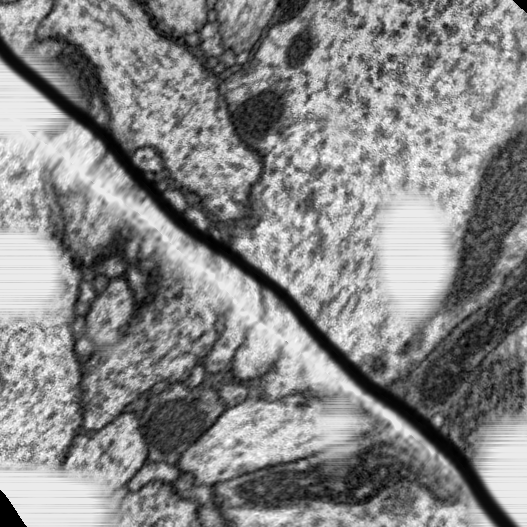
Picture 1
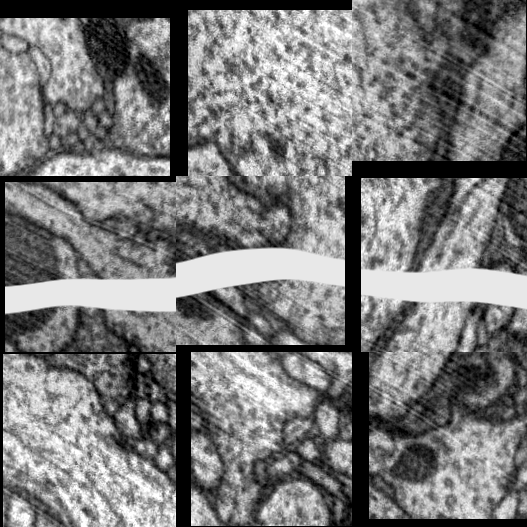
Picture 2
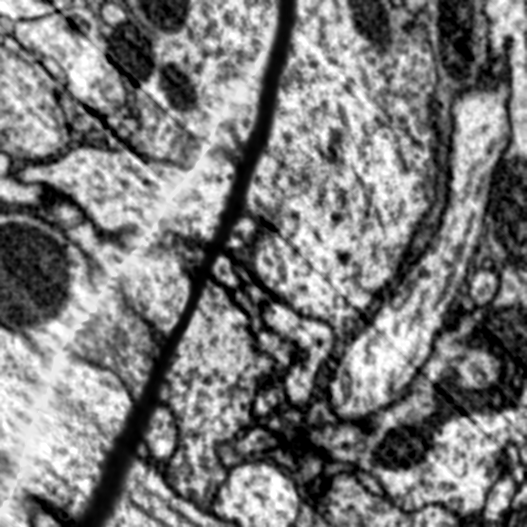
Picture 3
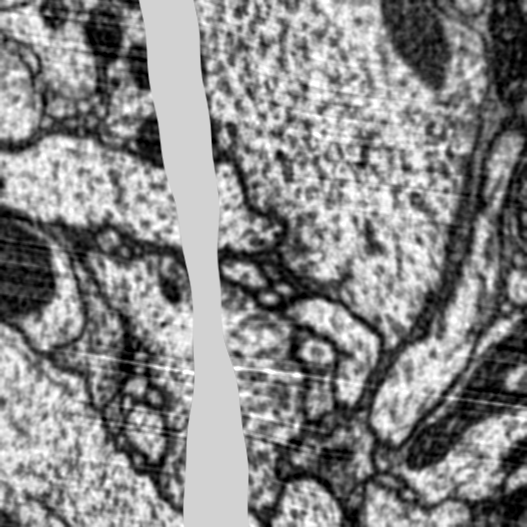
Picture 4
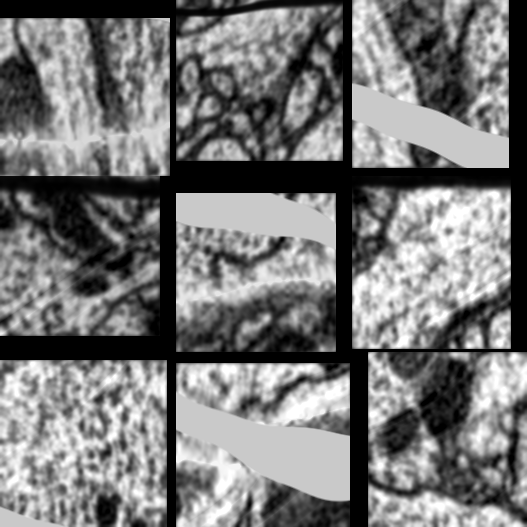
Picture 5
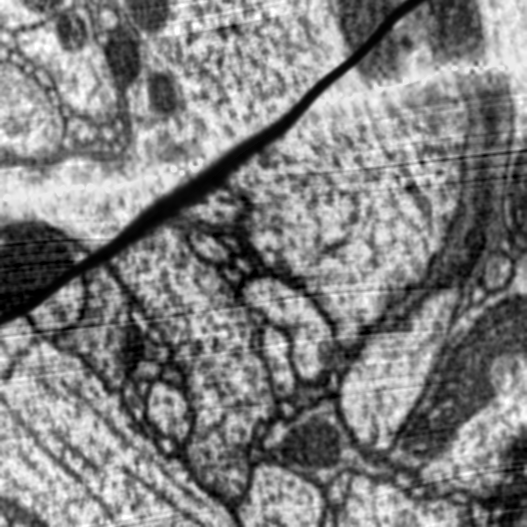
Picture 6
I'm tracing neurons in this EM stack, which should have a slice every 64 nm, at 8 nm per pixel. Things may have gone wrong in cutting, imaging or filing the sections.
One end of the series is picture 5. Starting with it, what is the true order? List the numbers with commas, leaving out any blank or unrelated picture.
5, 2, 3, 4, 6, 1

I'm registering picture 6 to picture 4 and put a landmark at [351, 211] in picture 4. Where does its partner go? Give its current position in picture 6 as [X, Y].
[341, 200]

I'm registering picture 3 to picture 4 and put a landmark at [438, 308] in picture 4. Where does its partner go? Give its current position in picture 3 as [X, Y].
[393, 298]

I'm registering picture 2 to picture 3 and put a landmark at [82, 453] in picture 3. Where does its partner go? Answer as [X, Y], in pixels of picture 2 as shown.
[55, 448]

